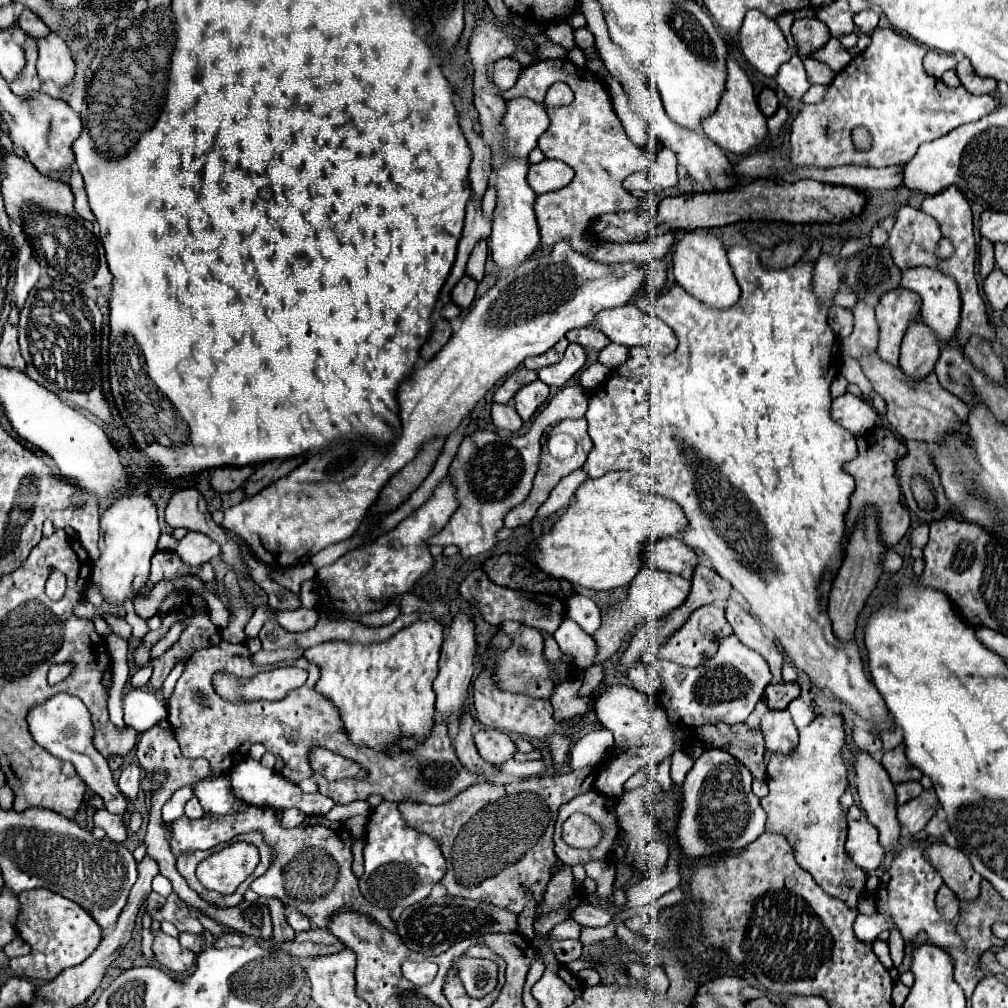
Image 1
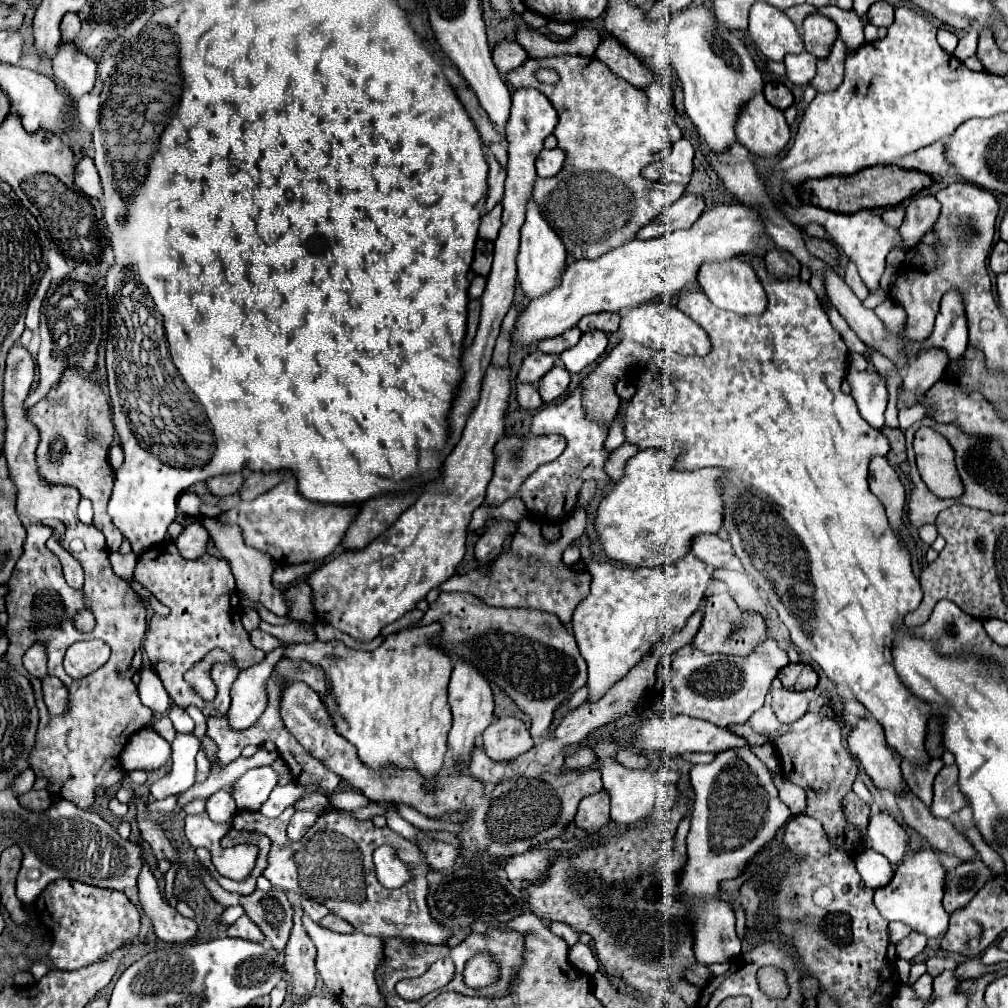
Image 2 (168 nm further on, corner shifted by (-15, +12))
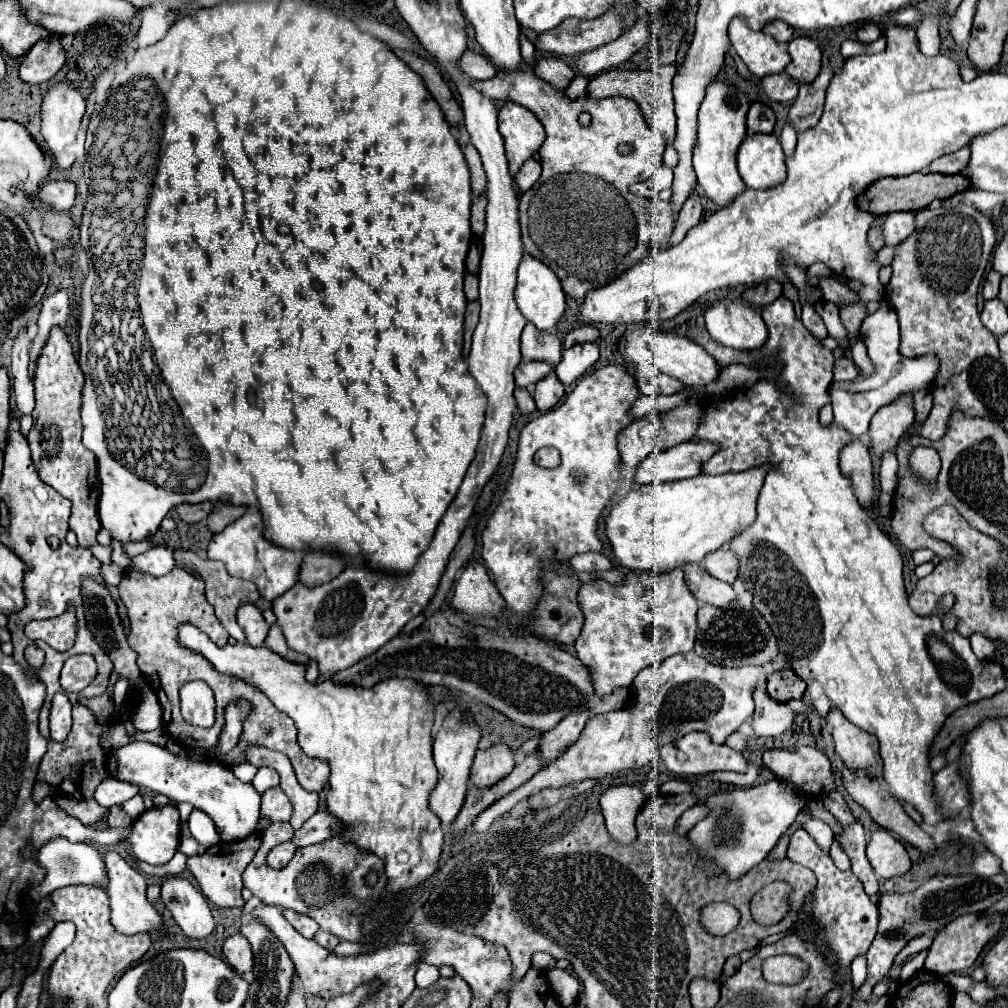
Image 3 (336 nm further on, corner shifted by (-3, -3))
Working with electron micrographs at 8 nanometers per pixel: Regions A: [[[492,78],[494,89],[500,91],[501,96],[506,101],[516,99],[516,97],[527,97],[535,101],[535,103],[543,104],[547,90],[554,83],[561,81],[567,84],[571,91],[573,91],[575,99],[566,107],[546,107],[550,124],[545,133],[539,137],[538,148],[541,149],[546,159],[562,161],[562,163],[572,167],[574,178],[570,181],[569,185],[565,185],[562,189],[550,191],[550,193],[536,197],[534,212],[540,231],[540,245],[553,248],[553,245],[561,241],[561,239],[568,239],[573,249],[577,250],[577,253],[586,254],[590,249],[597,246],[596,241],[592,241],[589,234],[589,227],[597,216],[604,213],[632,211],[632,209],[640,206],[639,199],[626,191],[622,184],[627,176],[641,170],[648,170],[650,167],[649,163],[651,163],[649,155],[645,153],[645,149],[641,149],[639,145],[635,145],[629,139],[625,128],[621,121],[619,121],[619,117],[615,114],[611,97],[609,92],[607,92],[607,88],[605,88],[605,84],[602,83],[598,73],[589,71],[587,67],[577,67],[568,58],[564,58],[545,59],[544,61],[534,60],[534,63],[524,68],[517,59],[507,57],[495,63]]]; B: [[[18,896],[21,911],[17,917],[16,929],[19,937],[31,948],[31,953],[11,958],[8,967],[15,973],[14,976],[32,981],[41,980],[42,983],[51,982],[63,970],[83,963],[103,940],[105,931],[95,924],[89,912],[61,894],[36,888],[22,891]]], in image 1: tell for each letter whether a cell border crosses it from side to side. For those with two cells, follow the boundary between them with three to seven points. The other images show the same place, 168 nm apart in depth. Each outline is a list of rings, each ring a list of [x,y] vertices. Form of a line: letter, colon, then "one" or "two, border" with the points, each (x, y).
A: two, border (523, 67), (514, 85), (500, 92)
B: one

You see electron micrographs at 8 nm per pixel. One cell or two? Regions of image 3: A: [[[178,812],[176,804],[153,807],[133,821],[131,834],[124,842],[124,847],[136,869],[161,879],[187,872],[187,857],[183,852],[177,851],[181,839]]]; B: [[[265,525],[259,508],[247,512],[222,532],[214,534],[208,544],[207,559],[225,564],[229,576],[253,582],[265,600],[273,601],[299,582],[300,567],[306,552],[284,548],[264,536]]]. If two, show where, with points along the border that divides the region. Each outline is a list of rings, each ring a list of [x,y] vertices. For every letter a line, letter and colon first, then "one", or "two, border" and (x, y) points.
A: two, border (125, 842), (138, 859), (152, 865), (166, 863), (176, 850)
B: one

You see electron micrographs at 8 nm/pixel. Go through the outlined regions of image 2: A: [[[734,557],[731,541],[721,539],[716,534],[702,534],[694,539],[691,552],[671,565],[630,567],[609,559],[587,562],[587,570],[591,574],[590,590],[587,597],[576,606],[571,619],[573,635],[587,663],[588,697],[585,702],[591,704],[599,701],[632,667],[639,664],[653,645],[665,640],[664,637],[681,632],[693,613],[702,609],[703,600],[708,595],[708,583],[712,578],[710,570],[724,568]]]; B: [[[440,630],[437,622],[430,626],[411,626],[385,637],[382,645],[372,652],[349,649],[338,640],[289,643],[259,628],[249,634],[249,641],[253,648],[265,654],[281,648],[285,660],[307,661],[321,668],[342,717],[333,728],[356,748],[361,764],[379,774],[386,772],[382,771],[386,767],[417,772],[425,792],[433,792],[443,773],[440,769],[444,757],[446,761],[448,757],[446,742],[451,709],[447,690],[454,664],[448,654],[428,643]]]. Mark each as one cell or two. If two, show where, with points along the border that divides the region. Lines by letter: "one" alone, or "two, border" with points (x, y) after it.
A: two, border (690, 552), (701, 560), (710, 569)
B: one

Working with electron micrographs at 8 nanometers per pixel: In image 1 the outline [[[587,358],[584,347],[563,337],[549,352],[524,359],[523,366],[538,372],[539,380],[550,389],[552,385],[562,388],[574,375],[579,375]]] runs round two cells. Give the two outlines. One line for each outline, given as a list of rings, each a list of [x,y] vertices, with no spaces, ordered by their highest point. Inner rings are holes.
[[[563,337],[563,339],[559,340],[558,343],[552,347],[552,349],[549,349],[549,352],[524,359],[523,366],[525,366],[526,369],[535,370],[535,372],[538,372],[538,370],[541,370],[543,367],[557,364],[557,362],[561,361],[563,358],[563,354],[565,354],[565,351],[569,345],[570,342],[566,337]]]
[[[570,343],[561,361],[538,370],[538,378],[550,389],[552,385],[562,388],[574,375],[579,375],[586,365],[587,358],[584,347],[577,345],[577,343]]]

